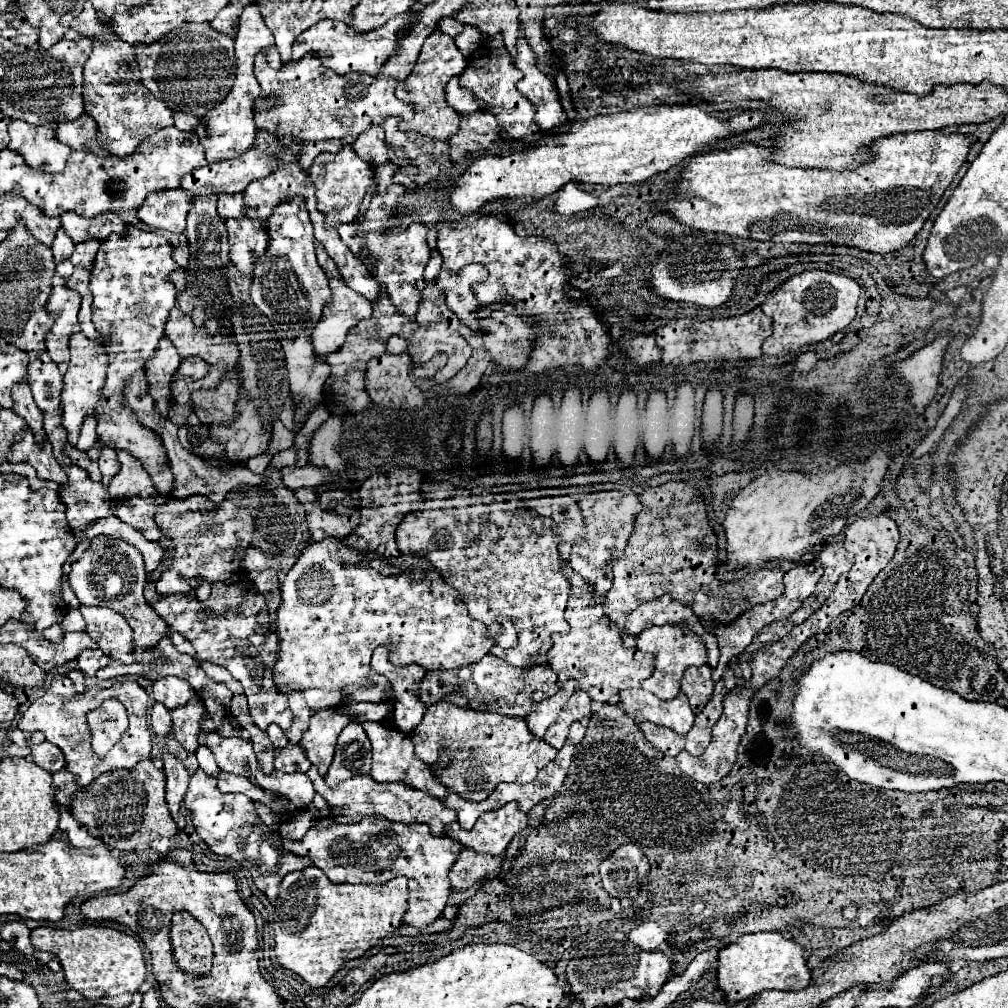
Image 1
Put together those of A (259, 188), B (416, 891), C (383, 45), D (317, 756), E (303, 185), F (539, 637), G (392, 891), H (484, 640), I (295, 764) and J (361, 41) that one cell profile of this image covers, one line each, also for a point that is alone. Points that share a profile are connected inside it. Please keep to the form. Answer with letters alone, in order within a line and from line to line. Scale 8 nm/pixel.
A E
B
C J
D
F
G
H
I

